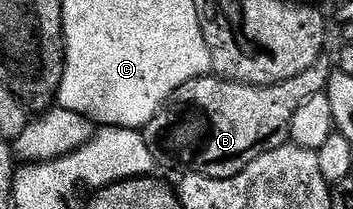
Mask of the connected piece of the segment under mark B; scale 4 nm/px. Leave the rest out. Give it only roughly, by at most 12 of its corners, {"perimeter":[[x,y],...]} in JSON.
{"perimeter":[[183,83],[143,130],[154,166],[234,177],[290,140],[328,90],[280,85]]}

